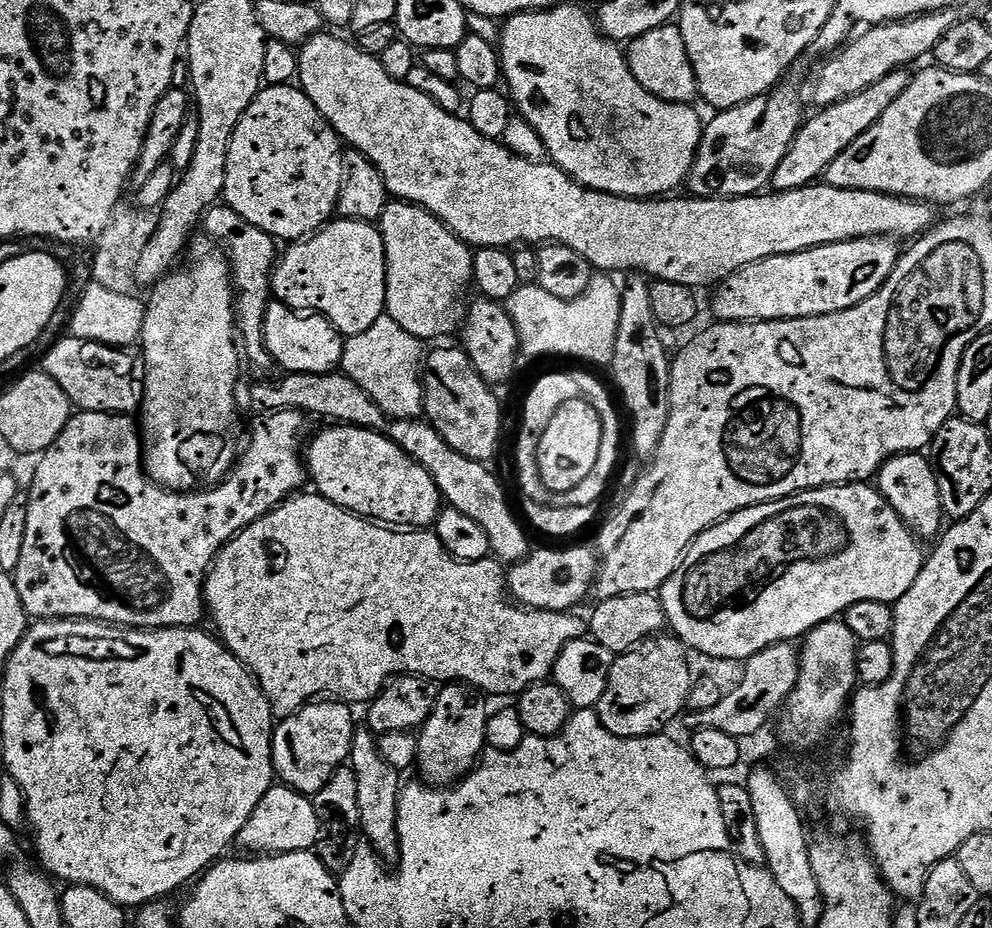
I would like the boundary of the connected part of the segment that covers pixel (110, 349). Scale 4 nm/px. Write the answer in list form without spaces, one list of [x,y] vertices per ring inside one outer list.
[[[65,334],[52,349],[44,356],[42,371],[70,398],[73,409],[81,412],[110,412],[113,414],[132,414],[138,408],[138,380],[132,375],[137,375],[138,360],[131,356],[131,351],[125,350],[120,346],[110,344],[96,344],[93,340],[79,340],[77,336]]]

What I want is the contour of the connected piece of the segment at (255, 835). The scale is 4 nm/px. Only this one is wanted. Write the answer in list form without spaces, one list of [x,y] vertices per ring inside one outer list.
[[[273,786],[268,793],[254,806],[254,814],[242,826],[238,837],[239,847],[244,847],[248,854],[279,854],[281,852],[307,852],[315,849],[316,843],[320,840],[320,829],[322,821],[314,810],[311,799],[305,793],[296,792],[287,786]]]

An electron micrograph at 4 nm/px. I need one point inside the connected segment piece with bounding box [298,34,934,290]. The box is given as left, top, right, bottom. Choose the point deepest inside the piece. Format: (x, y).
(489, 197)

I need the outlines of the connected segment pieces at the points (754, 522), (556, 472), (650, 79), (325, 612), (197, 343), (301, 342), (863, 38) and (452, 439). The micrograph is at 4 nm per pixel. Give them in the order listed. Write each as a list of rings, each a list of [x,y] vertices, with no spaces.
[[[871,483],[834,484],[827,488],[811,488],[809,492],[787,496],[785,500],[772,500],[769,504],[755,504],[743,508],[732,516],[724,517],[712,528],[707,528],[684,553],[684,559],[676,568],[675,574],[659,589],[658,595],[664,604],[664,613],[668,619],[667,627],[693,653],[701,652],[712,660],[746,662],[751,656],[770,646],[799,641],[818,625],[843,617],[845,610],[854,606],[854,602],[886,602],[895,605],[897,600],[908,593],[910,586],[914,586],[918,574],[924,569],[926,552],[920,547],[921,541],[912,535],[912,531],[902,522],[902,518],[888,505],[884,495]]]
[[[587,398],[571,400],[554,414],[550,426],[540,439],[538,446],[538,470],[540,477],[550,491],[565,492],[574,490],[594,467],[598,459],[599,447],[602,445],[603,424],[598,411]]]
[[[666,23],[650,30],[650,34],[642,34],[642,38],[631,41],[626,55],[632,77],[658,99],[675,104],[692,104],[697,99],[694,66],[690,62],[690,54],[686,54],[686,42],[675,23]]]
[[[293,494],[275,510],[267,512],[250,526],[246,526],[231,542],[224,545],[204,578],[204,603],[207,615],[216,623],[215,631],[229,652],[233,652],[252,673],[255,681],[268,699],[273,717],[293,716],[305,704],[317,698],[331,698],[349,706],[367,706],[376,699],[389,680],[397,676],[423,676],[433,682],[459,682],[492,696],[512,696],[526,691],[531,684],[547,681],[567,643],[583,637],[586,624],[567,612],[539,612],[536,608],[517,606],[506,599],[506,568],[499,559],[489,558],[473,564],[456,560],[442,546],[432,530],[397,530],[379,522],[356,516],[345,508],[339,508],[325,496]]]
[[[223,255],[212,256],[209,260],[194,265],[189,272],[178,271],[173,271],[157,281],[150,292],[152,297],[146,300],[144,324],[140,328],[138,341],[139,347],[144,347],[144,360],[142,356],[142,407],[138,412],[138,428],[142,433],[142,463],[149,478],[160,487],[170,489],[171,492],[187,494],[197,490],[215,488],[232,471],[238,459],[236,427],[240,424],[240,416],[236,413],[236,383],[240,380],[242,352],[238,347],[238,333],[236,331],[236,297],[232,291],[232,269],[229,268],[227,259]]]
[[[279,302],[269,303],[266,310],[266,322],[264,323],[264,345],[266,350],[272,356],[273,365],[278,369],[285,368],[285,373],[291,374],[326,374],[334,372],[340,368],[340,359],[344,353],[345,337],[329,322],[324,316],[315,314],[305,314],[295,312],[294,309],[288,308]]]
[[[945,10],[943,12],[930,12],[926,16],[913,16],[911,20],[893,20],[890,24],[877,24],[869,27],[860,37],[849,39],[848,43],[840,49],[839,52],[827,57],[823,61],[824,64],[816,72],[816,81],[812,84],[812,96],[817,100],[817,105],[827,106],[837,104],[840,100],[845,100],[866,90],[870,86],[874,86],[874,82],[882,82],[882,78],[886,78],[886,74],[897,70],[907,69],[908,64],[912,64],[915,60],[920,60],[924,55],[935,53],[938,42],[946,34],[946,30],[950,30],[950,26],[954,26],[958,16],[955,11]]]
[[[463,347],[436,348],[422,364],[424,416],[458,454],[492,462],[500,448],[500,404],[493,389],[478,374]]]

